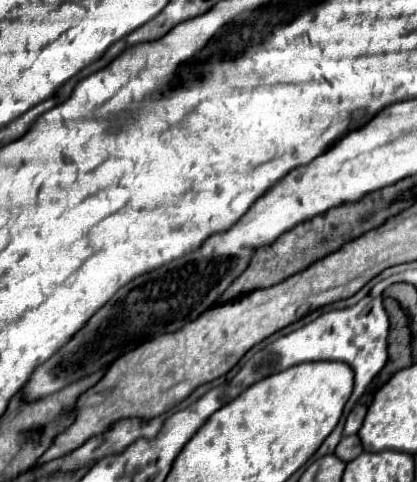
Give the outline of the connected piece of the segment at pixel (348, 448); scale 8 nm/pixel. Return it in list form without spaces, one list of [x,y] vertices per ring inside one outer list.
[[[346,436],[340,440],[340,444],[336,446],[336,456],[344,462],[354,460],[358,454],[362,454],[362,444],[358,436]]]

